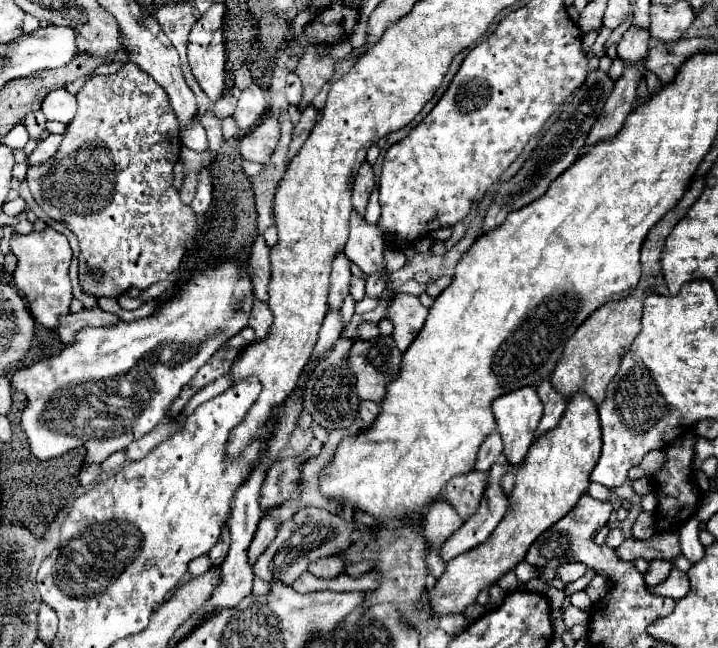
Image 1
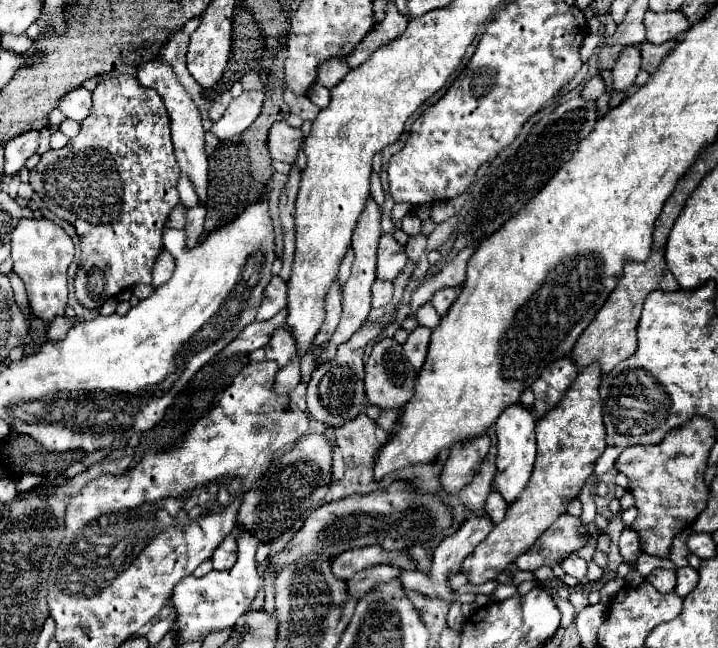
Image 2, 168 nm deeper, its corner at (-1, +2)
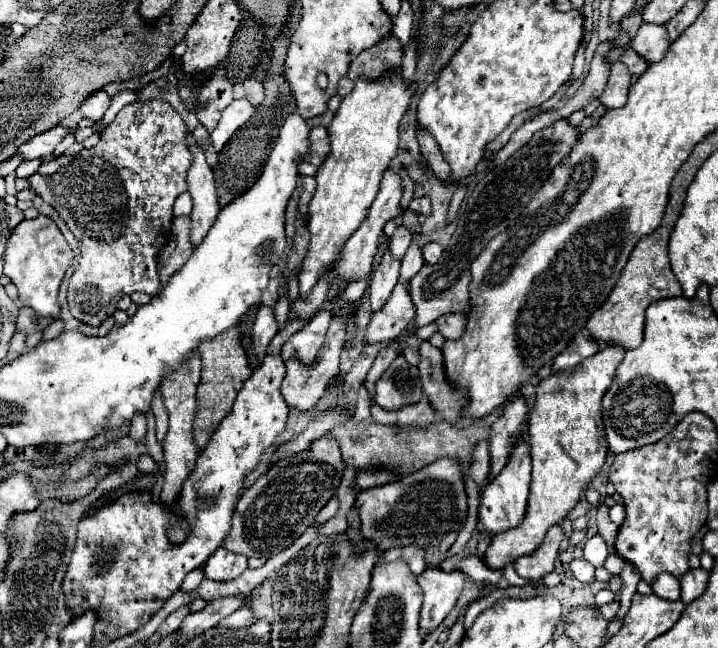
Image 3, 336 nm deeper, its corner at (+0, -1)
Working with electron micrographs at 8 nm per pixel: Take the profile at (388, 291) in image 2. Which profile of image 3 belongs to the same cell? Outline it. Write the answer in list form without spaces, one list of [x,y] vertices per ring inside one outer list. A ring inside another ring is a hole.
[[[384,254],[382,262],[378,264],[370,280],[370,306],[374,312],[388,302],[398,280],[398,272],[400,272],[400,262],[390,258],[390,254]]]

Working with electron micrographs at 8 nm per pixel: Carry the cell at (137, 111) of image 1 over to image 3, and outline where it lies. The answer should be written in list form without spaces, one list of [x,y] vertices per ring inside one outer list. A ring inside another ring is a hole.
[[[150,100],[150,102],[134,102],[124,106],[118,116],[114,118],[114,122],[110,122],[102,132],[100,132],[100,140],[96,146],[92,148],[82,148],[82,152],[78,156],[54,156],[46,162],[42,162],[42,166],[38,168],[36,174],[32,174],[28,180],[34,188],[34,192],[46,202],[50,204],[60,218],[68,224],[68,228],[72,230],[72,234],[76,236],[76,240],[80,242],[80,262],[74,270],[74,274],[70,276],[70,284],[68,284],[68,304],[70,304],[70,312],[74,318],[98,326],[106,316],[112,316],[116,310],[116,302],[132,292],[146,292],[150,296],[154,296],[160,288],[160,278],[158,278],[158,254],[160,248],[170,240],[170,226],[172,226],[172,204],[176,200],[178,194],[186,192],[186,170],[190,166],[190,152],[186,150],[186,140],[184,140],[184,122],[180,118],[180,114],[168,106],[168,102],[160,102],[160,100]]]

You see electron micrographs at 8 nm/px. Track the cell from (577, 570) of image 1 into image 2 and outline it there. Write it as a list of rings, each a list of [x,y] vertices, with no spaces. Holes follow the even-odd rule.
[[[577,553],[567,555],[567,559],[563,559],[563,561],[561,561],[561,567],[565,569],[565,573],[567,573],[567,575],[575,577],[577,581],[583,581],[583,579],[585,579],[585,575],[587,575],[587,561],[585,561],[585,559],[581,559]]]

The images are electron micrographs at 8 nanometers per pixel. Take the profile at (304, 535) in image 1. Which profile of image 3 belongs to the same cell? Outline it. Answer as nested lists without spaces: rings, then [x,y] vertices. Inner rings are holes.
[[[444,458],[396,482],[358,492],[354,508],[360,514],[360,536],[374,542],[378,550],[414,544],[424,550],[428,566],[438,566],[462,530],[468,504],[458,462]]]

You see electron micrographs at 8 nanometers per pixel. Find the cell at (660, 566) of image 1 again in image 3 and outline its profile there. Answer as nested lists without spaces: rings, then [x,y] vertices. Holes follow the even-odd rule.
[[[660,574],[654,582],[652,582],[652,590],[656,596],[666,598],[666,600],[678,600],[680,598],[680,582],[674,574]]]

